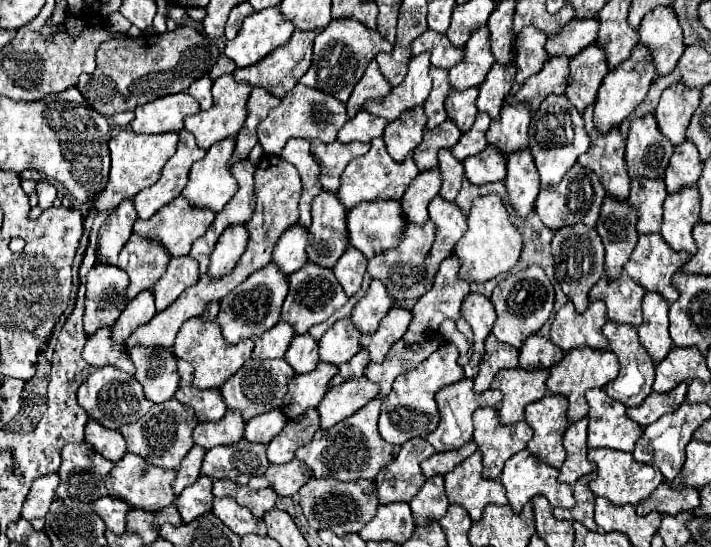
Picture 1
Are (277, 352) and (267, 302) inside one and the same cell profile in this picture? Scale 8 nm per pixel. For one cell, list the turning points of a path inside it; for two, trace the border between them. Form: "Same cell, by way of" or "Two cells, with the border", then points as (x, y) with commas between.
Two cells, with the border (253, 338), (261, 336), (262, 334), (264, 334), (264, 332), (271, 330), (279, 321), (281, 321)

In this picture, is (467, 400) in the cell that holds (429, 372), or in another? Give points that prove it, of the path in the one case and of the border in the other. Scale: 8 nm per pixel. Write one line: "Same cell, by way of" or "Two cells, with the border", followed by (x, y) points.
Two cells, with the border (425, 437), (437, 428), (440, 421), (439, 410), (435, 401), (436, 392), (465, 378)

